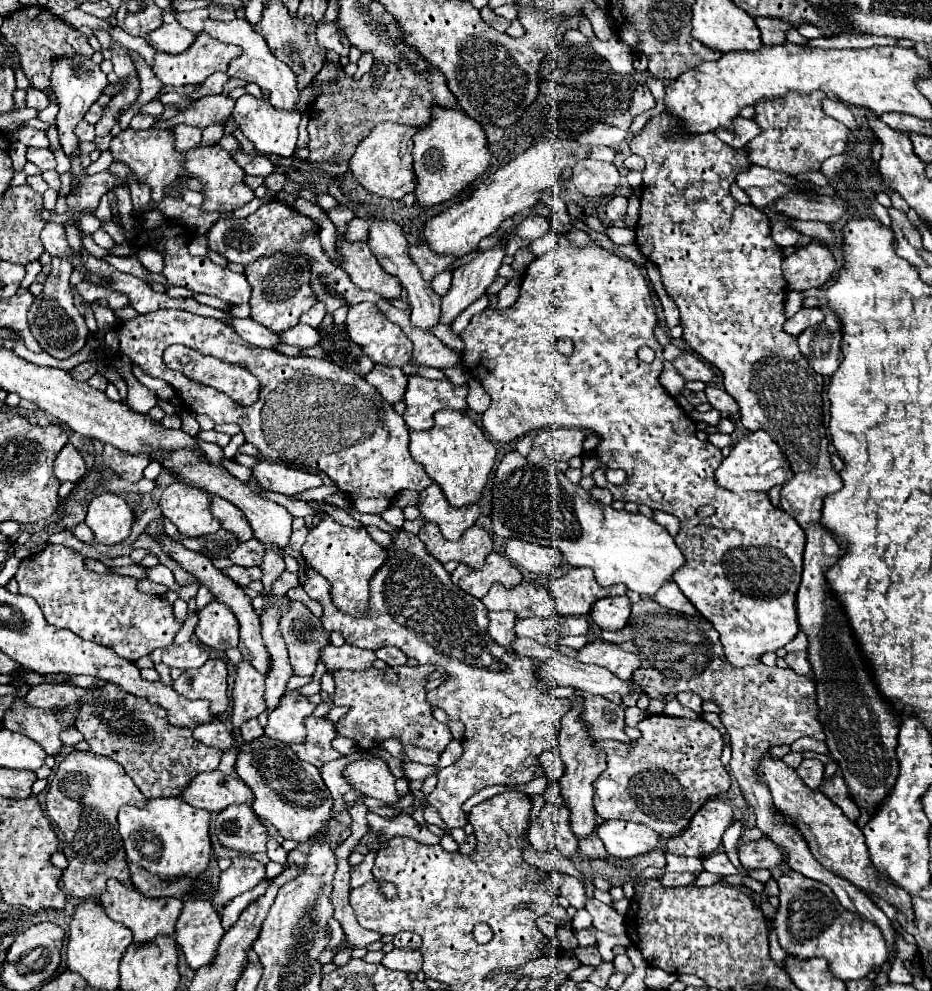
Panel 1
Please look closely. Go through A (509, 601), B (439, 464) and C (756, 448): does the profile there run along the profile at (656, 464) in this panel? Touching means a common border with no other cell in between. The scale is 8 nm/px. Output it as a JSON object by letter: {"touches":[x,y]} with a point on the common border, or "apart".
{"A":"apart","B":{"touches":[487,435]},"C":{"touches":[721,486]}}

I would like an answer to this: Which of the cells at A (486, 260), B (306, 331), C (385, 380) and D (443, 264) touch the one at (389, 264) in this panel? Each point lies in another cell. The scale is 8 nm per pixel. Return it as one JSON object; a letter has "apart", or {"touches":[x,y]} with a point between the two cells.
{"A":{"touches":[440,308]},"B":"apart","C":"apart","D":{"touches":[416,265]}}

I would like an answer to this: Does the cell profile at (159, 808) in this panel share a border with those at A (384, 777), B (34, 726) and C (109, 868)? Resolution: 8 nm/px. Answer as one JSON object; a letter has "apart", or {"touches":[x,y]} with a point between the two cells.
{"A":"apart","B":"apart","C":{"touches":[118,825]}}

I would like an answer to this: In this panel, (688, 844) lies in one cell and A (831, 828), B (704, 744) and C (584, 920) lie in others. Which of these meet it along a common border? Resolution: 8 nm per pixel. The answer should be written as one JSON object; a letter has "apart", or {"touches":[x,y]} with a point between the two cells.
{"A":"apart","B":{"touches":[692,817]},"C":"apart"}

